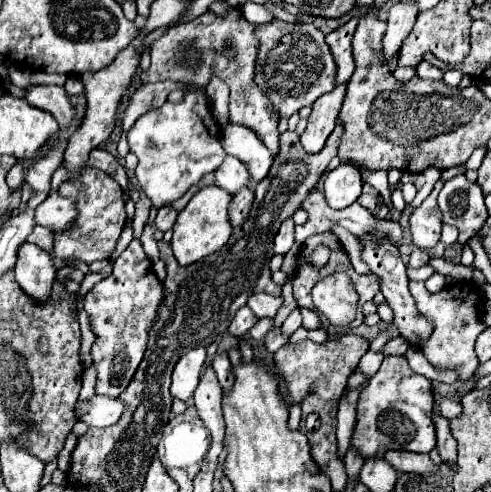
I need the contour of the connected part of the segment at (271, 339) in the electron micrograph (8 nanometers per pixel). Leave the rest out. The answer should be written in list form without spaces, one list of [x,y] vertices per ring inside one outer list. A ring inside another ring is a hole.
[[[272,329],[268,335],[266,335],[266,339],[264,339],[264,347],[266,347],[266,351],[270,351],[270,353],[274,353],[274,351],[278,351],[282,345],[286,345],[288,343],[288,337],[284,337],[282,333],[280,333],[280,329]]]

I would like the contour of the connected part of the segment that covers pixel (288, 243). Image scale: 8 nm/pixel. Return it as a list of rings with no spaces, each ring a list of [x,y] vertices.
[[[286,219],[274,239],[274,253],[286,253],[294,243],[294,221]]]

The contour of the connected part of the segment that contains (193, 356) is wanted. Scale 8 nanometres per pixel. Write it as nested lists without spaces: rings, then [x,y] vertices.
[[[204,347],[192,349],[184,357],[180,357],[180,361],[176,363],[174,373],[172,373],[172,385],[170,385],[172,397],[178,397],[182,401],[188,401],[192,397],[194,389],[198,387],[204,363],[206,363]]]

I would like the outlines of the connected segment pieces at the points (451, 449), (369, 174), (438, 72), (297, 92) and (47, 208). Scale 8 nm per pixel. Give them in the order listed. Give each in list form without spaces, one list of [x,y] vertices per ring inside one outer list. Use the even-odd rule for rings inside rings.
[[[434,407],[432,417],[436,425],[436,447],[440,451],[440,457],[444,463],[454,463],[456,461],[456,439],[450,433],[448,421],[436,413],[436,407]]]
[[[353,165],[361,172],[363,178],[362,180],[364,182],[370,183],[378,191],[378,193],[381,194],[386,206],[390,209],[389,211],[392,213],[392,220],[399,222],[401,212],[398,211],[391,203],[391,191],[390,185],[388,183],[387,172],[381,170],[370,171],[358,165]]]
[[[422,61],[422,63],[416,67],[416,71],[418,71],[418,77],[420,77],[420,79],[436,79],[436,81],[438,81],[438,79],[442,79],[442,75],[444,75],[442,69],[430,65],[428,61]]]
[[[274,19],[254,25],[254,35],[260,41],[254,81],[270,99],[278,119],[288,119],[336,87],[336,61],[324,41],[324,33],[312,23],[284,23]]]
[[[50,193],[40,207],[36,207],[36,223],[48,227],[50,231],[64,231],[72,225],[76,217],[76,209],[72,201],[60,197],[58,193]]]

